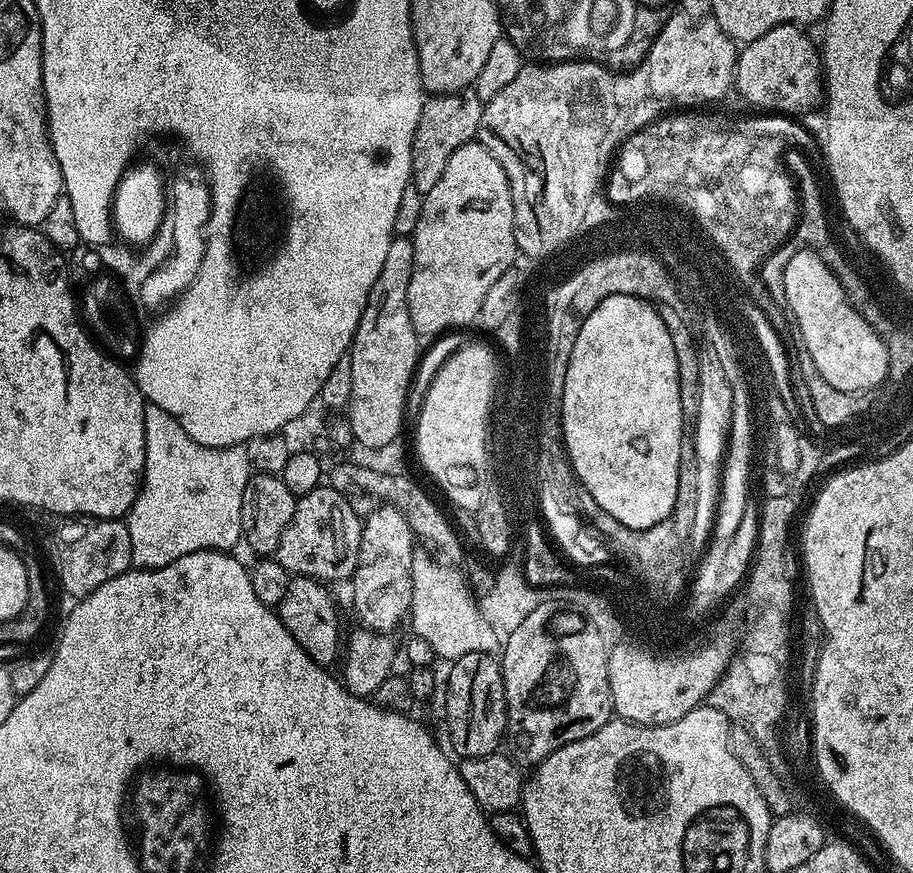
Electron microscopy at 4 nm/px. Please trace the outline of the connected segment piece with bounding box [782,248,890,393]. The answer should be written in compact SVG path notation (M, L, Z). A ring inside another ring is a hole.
M802 248L789 255L784 267L782 300L798 332L800 328L800 336L804 339L803 351L813 358L818 374L834 390L864 392L870 388L880 388L889 379L890 363L884 339L861 316L856 305L848 301L840 279L819 252Z

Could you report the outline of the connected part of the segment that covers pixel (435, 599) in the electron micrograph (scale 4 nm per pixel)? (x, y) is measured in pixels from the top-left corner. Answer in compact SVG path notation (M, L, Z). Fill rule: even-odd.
M436 572L436 576L416 576L412 583L411 631L426 638L426 642L430 642L430 650L434 650L437 658L445 662L475 652L496 652L496 640L493 639L492 631L483 628L483 621L477 619L472 602L468 600L468 592L464 592L464 596L460 596L460 592L464 592L460 578L440 576L440 572Z

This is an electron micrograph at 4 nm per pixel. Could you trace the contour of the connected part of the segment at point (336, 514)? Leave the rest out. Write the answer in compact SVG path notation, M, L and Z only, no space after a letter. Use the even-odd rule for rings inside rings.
M321 486L297 499L293 517L281 532L274 559L292 576L308 576L321 582L347 581L356 571L361 542L362 521L351 510L349 497Z

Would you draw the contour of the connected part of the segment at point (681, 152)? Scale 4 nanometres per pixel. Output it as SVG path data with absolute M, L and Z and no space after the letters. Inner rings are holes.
M680 110L677 116L664 116L661 120L653 122L649 128L636 132L620 148L620 157L615 157L614 167L608 176L609 185L617 191L625 186L632 188L636 196L640 192L672 192L672 196L680 196L688 208L696 208L700 216L704 216L704 224L712 228L712 236L724 244L724 248L770 248L773 252L778 248L785 247L784 239L793 235L798 223L798 188L794 183L793 173L790 171L786 156L780 153L780 124L776 124L776 114L752 114L756 116L744 116L741 120L723 120L720 116L707 116L704 110Z

